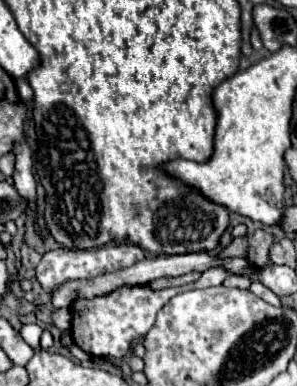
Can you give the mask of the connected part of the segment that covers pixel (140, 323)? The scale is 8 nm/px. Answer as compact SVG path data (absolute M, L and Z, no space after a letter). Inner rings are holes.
M214 266L202 274L200 280L176 288L162 288L162 290L152 290L148 284L134 284L134 286L120 286L118 290L106 292L102 296L94 298L76 298L70 306L72 310L72 338L74 344L80 346L84 352L90 356L116 356L116 358L126 358L132 352L132 346L148 334L148 330L154 326L154 318L158 310L176 294L194 290L194 288L208 288L208 286L220 286L224 280L232 276L230 270L222 266Z

